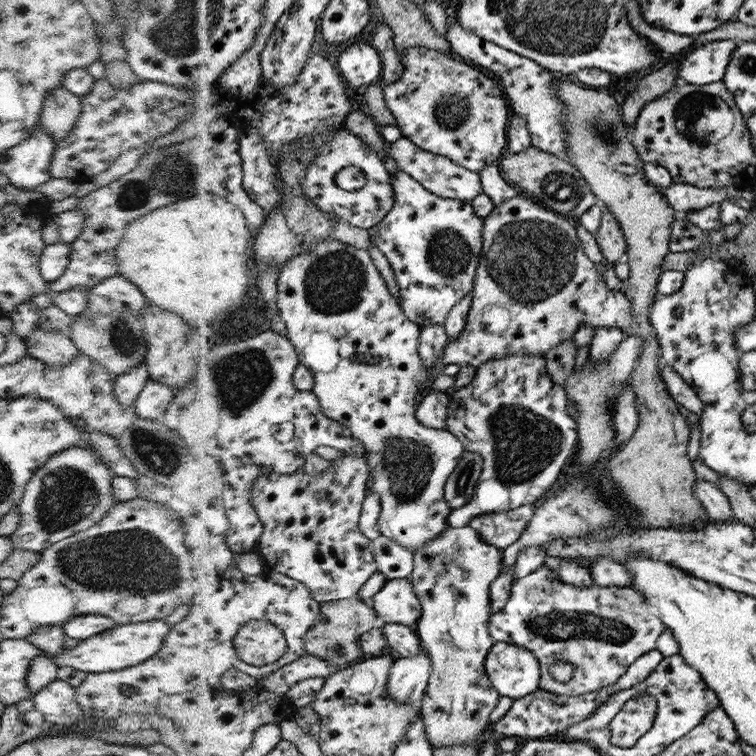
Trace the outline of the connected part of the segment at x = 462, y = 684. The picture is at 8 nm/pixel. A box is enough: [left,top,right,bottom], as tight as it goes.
[410,526,503,749]

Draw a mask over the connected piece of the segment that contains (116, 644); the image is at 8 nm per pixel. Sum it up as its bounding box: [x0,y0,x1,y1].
[52,618,172,673]

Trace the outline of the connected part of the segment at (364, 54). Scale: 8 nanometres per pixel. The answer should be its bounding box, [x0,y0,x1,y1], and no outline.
[338,39,384,89]

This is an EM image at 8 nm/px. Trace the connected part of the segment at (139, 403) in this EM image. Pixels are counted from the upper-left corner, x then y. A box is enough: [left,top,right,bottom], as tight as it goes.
[134,378,176,419]

